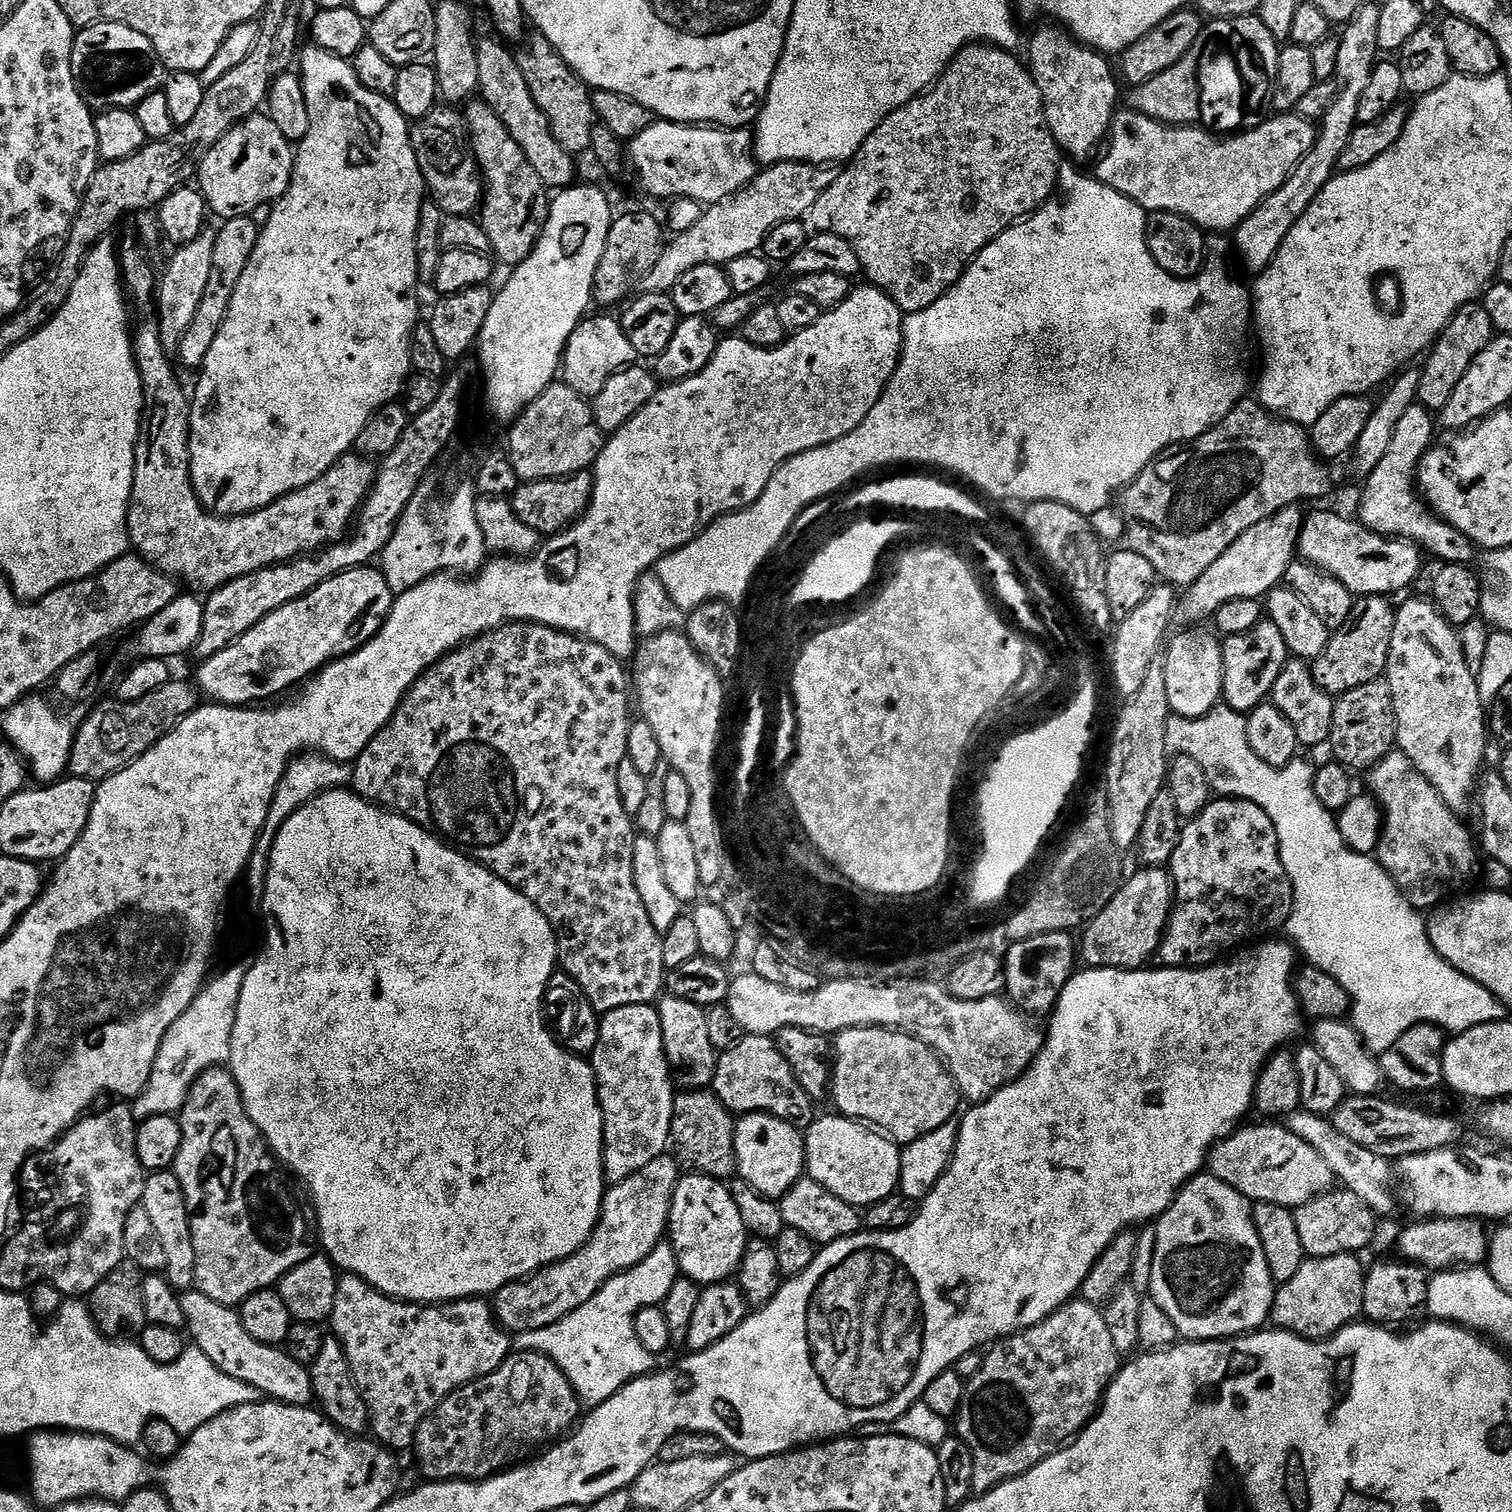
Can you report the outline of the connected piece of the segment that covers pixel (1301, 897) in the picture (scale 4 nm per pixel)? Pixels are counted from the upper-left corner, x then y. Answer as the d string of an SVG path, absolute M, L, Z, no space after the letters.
M1217 706L1212 711L1206 713L1205 716L1196 717L1193 720L1173 715L1166 726L1166 746L1169 753L1183 754L1194 758L1194 762L1198 762L1198 766L1202 766L1202 770L1206 770L1206 778L1212 784L1213 793L1219 794L1224 798L1249 800L1258 806L1262 806L1262 810L1266 810L1266 814L1270 814L1270 822L1274 822L1274 830L1278 834L1278 846L1280 847L1284 875L1287 883L1290 885L1290 907L1286 912L1286 920L1288 916L1287 939L1295 945L1299 955L1307 963L1313 964L1315 968L1322 969L1326 974L1330 974L1344 987L1346 994L1352 1000L1350 1023L1355 1028L1356 1033L1364 1040L1364 1044L1368 1047L1369 1052L1379 1054L1390 1050L1390 1046L1394 1046L1394 1042L1398 1042L1398 1038L1402 1038L1402 1034L1406 1034L1406 1030L1410 1030L1419 1024L1437 1024L1439 1028L1444 1029L1445 1033L1459 1034L1470 1030L1474 1026L1482 1026L1495 1020L1505 1019L1506 1010L1502 1006L1502 1002L1496 1000L1494 994L1490 994L1490 990L1486 990L1478 982L1466 978L1466 974L1454 970L1454 966L1450 966L1437 954L1428 937L1428 925L1425 917L1417 909L1413 908L1411 902L1400 893L1400 888L1389 878L1388 872L1380 867L1380 861L1372 856L1363 856L1347 848L1344 844L1342 834L1336 825L1336 816L1328 812L1326 806L1322 806L1322 802L1318 802L1318 794L1314 794L1314 774L1316 773L1316 768L1313 765L1308 765L1303 758L1297 758L1291 760L1284 768L1266 766L1266 762L1262 762L1262 758L1258 758L1258 754L1254 754L1254 750L1250 750L1250 742L1246 742L1245 717L1227 706Z

